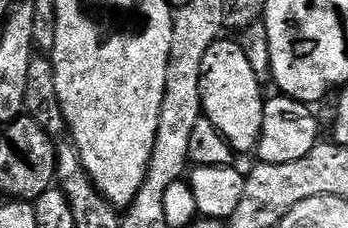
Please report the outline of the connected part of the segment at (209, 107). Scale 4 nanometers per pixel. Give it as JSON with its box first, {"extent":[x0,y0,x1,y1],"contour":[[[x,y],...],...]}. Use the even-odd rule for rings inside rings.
{"extent":[201,41,265,156],"contour":[[[238,41],[214,42],[209,52],[205,52],[201,72],[201,96],[205,117],[219,129],[225,140],[229,140],[236,155],[243,156],[250,150],[252,153],[258,147],[261,136],[265,93],[263,94],[264,87],[257,80],[257,76],[253,76],[253,68]]]}

